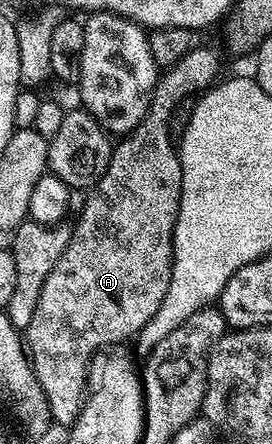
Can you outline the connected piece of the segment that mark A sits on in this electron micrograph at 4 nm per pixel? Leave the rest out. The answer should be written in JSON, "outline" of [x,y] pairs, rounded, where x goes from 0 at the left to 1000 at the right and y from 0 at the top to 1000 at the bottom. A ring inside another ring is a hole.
{"outline":[[[728,97],[717,99],[706,115],[691,115],[691,124],[676,124],[676,133],[662,133],[662,142],[647,142],[629,155],[607,158],[585,171],[581,185],[566,191],[566,207],[551,212],[551,239],[529,259],[529,268],[515,268],[515,277],[500,277],[500,286],[485,297],[460,302],[423,324],[419,347],[397,367],[397,385],[382,385],[368,412],[327,428],[320,444],[331,446],[305,457],[301,482],[290,484],[287,500],[268,500],[250,556],[235,556],[235,574],[221,574],[206,601],[191,601],[188,617],[162,633],[162,655],[147,660],[147,682],[132,687],[132,709],[118,714],[118,727],[107,739],[88,745],[88,768],[103,779],[110,818],[125,824],[125,842],[169,892],[188,941],[210,955],[217,948],[232,962],[268,957],[272,946],[294,935],[301,905],[324,883],[331,829],[353,797],[393,782],[430,779],[419,777],[430,768],[463,768],[474,759],[478,766],[504,761],[507,750],[544,727],[544,718],[559,718],[559,709],[574,709],[574,700],[588,700],[588,682],[603,682],[603,664],[618,664],[618,637],[632,628],[632,592],[640,590],[640,514],[647,511],[662,439],[669,437],[669,358],[658,338],[647,333],[643,311],[625,295],[625,261],[636,243],[647,241],[647,232],[662,232],[662,223],[676,223],[680,216],[739,214],[776,198],[805,180],[801,162],[813,155],[813,124],[779,104]]]}

